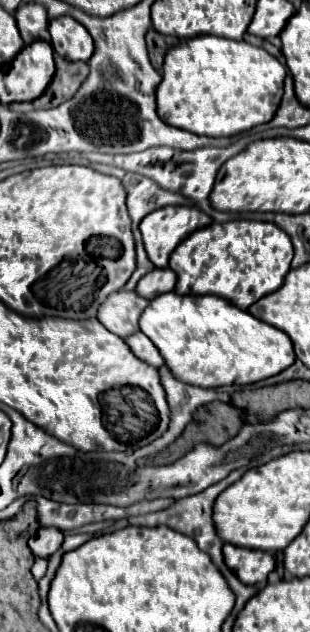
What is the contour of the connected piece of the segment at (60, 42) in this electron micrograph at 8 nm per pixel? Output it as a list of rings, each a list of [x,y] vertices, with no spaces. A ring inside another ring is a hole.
[[[59,16],[49,22],[49,34],[51,34],[51,46],[53,50],[71,62],[83,60],[87,62],[93,54],[93,38],[71,16]]]

